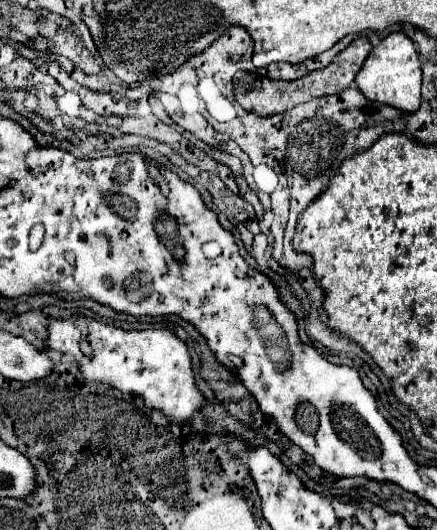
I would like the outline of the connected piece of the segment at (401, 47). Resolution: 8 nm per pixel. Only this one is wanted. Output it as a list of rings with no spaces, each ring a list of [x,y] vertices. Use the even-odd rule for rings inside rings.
[[[405,33],[387,35],[377,47],[371,49],[355,77],[355,83],[369,101],[379,101],[405,113],[415,113],[421,103],[421,61],[413,41]]]

